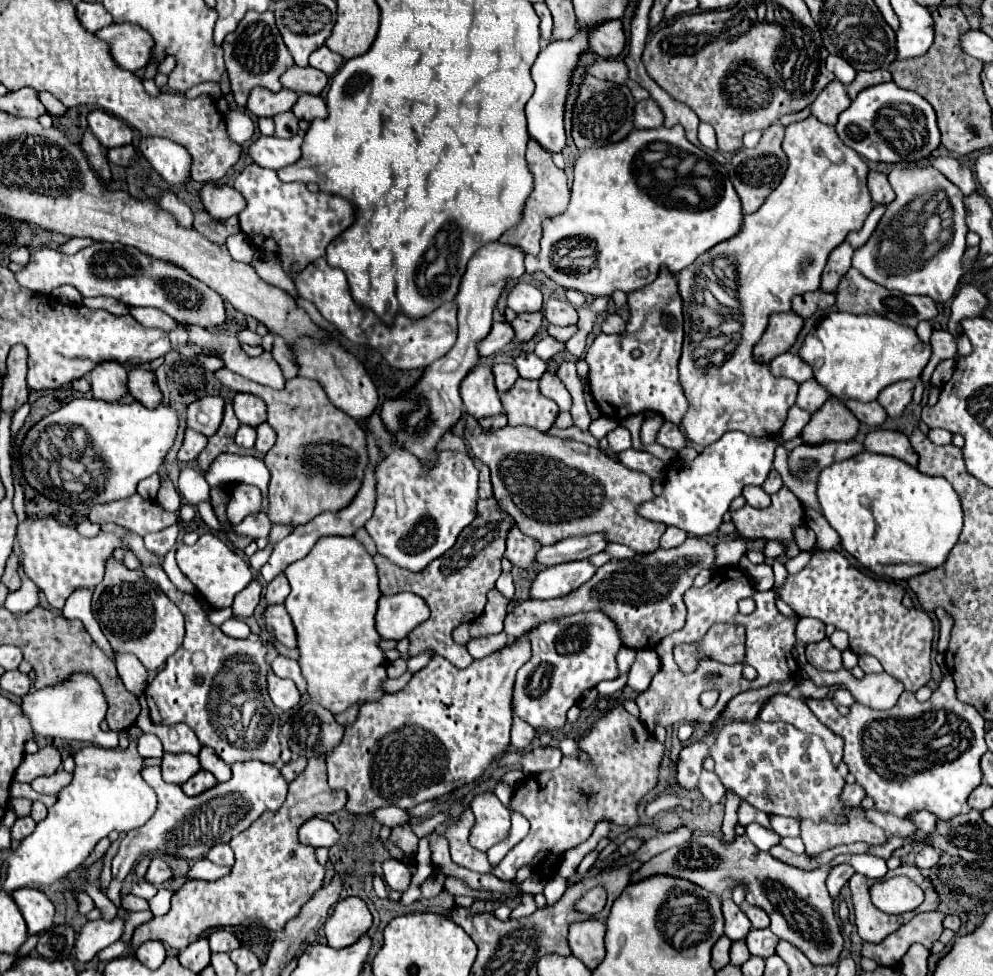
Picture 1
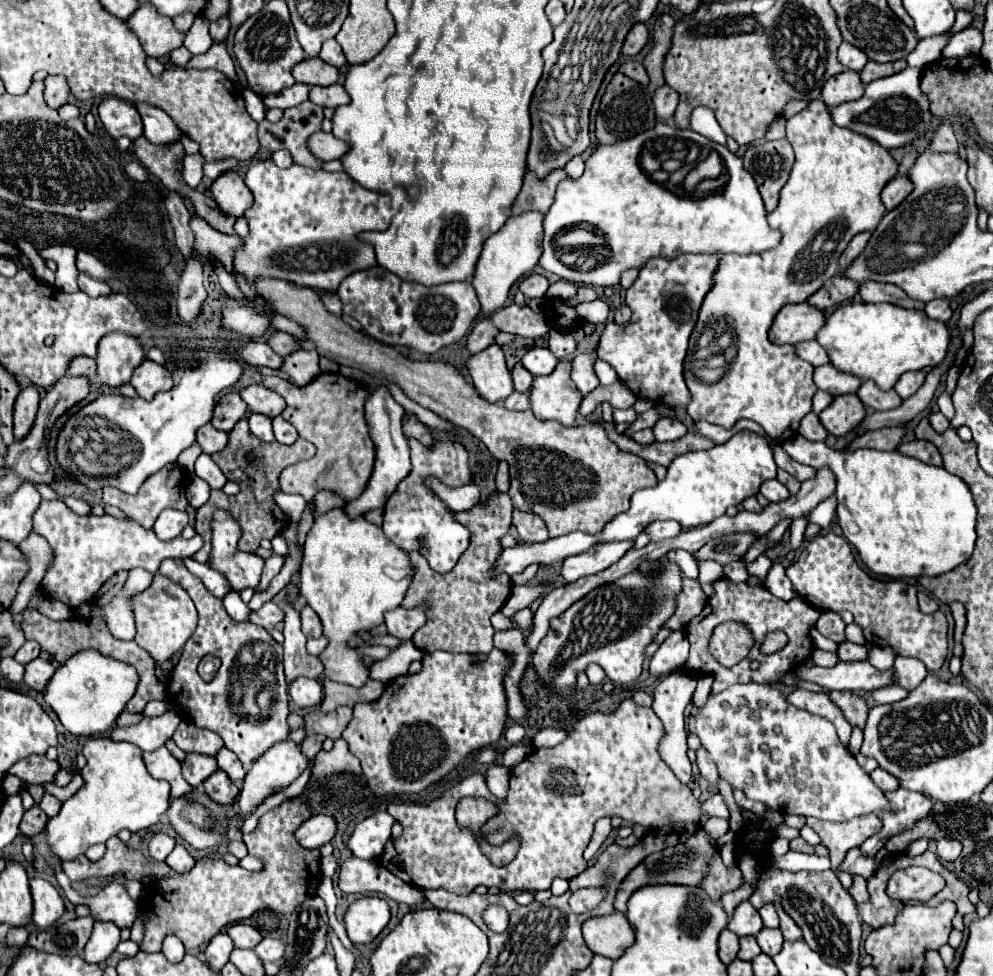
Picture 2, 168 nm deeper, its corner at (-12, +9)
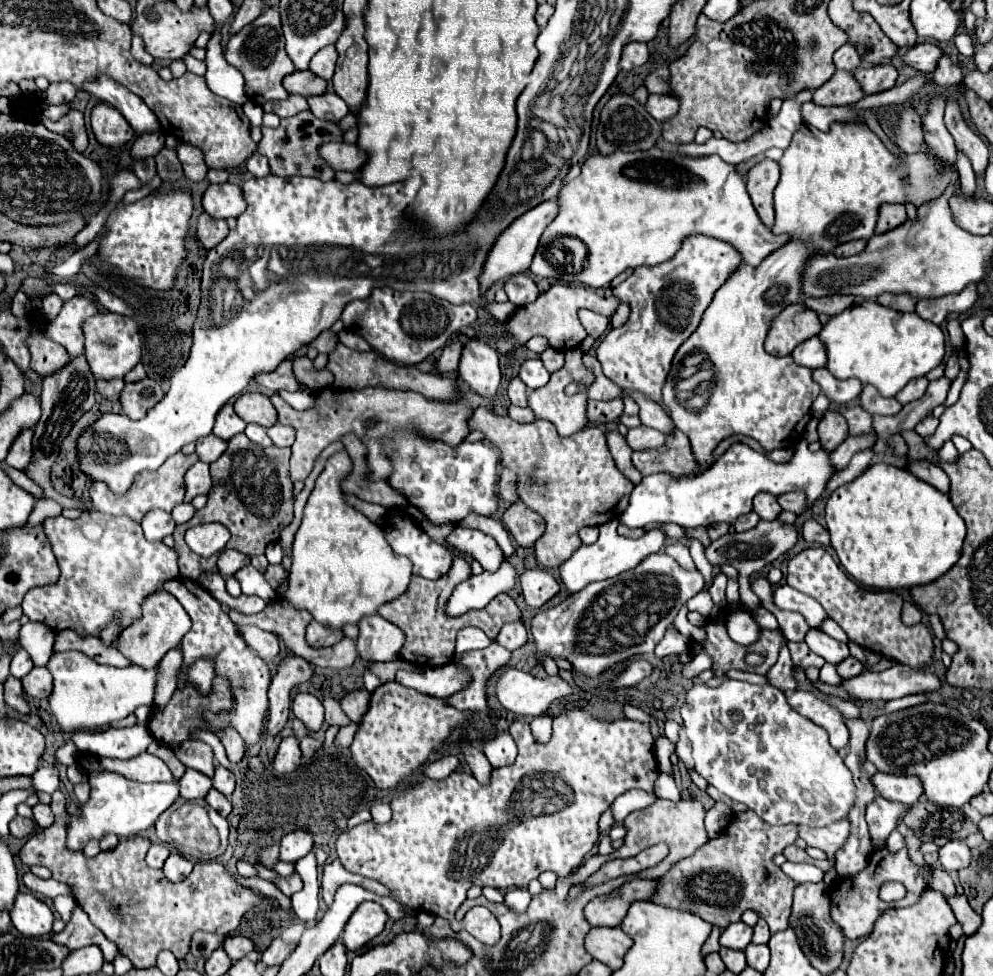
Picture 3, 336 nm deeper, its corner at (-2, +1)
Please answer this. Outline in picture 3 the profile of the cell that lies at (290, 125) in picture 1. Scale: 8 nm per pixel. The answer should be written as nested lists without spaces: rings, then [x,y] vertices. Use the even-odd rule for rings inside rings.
[[[307,111],[281,119],[281,125],[275,129],[263,127],[263,137],[257,145],[257,151],[269,159],[271,175],[277,177],[303,175],[303,177],[317,177],[321,181],[331,181],[335,179],[335,171],[327,167],[325,159],[319,155],[319,147],[329,141],[343,141],[341,127],[337,123],[317,119],[311,111]]]

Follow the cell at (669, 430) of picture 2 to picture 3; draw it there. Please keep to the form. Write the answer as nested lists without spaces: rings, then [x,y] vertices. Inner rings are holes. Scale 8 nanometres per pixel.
[[[635,427],[635,429],[629,429],[627,435],[625,435],[625,441],[631,449],[659,449],[659,445],[663,445],[663,433],[651,429],[651,427]]]

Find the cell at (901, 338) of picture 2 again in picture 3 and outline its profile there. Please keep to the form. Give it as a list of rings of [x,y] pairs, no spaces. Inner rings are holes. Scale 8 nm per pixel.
[[[873,299],[831,317],[821,329],[819,337],[827,347],[827,369],[835,377],[821,367],[813,371],[813,379],[833,403],[849,403],[851,399],[859,397],[863,389],[861,383],[875,385],[883,397],[895,397],[907,385],[907,381],[927,375],[943,361],[945,355],[945,335],[935,323],[921,319],[917,313],[899,313],[875,303]]]

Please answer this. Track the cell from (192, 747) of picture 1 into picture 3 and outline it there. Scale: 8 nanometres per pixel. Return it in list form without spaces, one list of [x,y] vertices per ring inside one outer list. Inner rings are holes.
[[[185,741],[179,749],[173,749],[173,753],[179,757],[179,761],[189,767],[195,769],[207,777],[213,777],[215,771],[215,757],[213,757],[213,749],[203,743],[203,741]]]

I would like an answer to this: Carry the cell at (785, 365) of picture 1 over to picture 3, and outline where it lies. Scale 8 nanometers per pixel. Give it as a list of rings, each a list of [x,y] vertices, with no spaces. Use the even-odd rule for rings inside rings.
[[[815,335],[807,341],[803,341],[795,351],[793,351],[793,359],[799,365],[805,365],[809,369],[817,369],[817,367],[825,367],[827,365],[827,351],[823,341]]]

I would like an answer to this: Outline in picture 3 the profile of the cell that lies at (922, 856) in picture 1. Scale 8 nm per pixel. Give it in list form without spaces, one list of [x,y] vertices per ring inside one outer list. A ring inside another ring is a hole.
[[[947,841],[939,849],[939,861],[945,867],[945,871],[959,871],[969,867],[971,863],[971,849],[965,845],[965,841]]]

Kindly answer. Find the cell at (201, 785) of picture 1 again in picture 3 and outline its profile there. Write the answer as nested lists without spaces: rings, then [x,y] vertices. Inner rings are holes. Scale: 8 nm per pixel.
[[[211,789],[211,791],[207,793],[205,801],[207,801],[219,815],[223,815],[223,817],[227,817],[227,815],[231,813],[231,803],[229,803],[229,799],[223,797],[221,793],[217,793],[217,789]]]

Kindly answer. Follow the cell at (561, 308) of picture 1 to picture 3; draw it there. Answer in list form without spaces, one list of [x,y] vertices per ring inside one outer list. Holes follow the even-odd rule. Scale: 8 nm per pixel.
[[[587,309],[579,311],[579,319],[581,319],[585,331],[587,331],[591,337],[595,337],[595,339],[599,339],[599,337],[611,327],[609,317],[603,317],[603,315],[591,313],[591,311],[587,311]]]

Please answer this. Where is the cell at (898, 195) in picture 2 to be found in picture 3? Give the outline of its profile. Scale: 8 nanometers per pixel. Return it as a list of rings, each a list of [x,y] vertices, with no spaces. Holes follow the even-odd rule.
[[[883,205],[875,233],[877,235],[879,233],[887,233],[887,231],[903,225],[905,221],[907,221],[907,213],[905,213],[903,205]]]

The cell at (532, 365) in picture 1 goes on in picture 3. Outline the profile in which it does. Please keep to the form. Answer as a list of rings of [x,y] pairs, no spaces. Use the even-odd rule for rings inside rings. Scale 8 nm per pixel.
[[[529,359],[521,365],[521,371],[519,371],[519,379],[533,391],[533,389],[539,389],[543,385],[549,383],[549,377],[551,373],[541,365],[539,359]]]

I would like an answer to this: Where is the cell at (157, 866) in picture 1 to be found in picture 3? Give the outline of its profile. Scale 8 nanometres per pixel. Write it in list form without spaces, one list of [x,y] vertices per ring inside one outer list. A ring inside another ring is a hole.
[[[171,853],[163,865],[163,873],[169,881],[183,881],[193,871],[193,867],[195,863],[183,857],[181,853]]]

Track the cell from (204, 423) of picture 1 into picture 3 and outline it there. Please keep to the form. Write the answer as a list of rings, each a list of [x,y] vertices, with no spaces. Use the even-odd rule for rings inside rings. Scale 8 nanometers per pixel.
[[[225,405],[221,411],[219,411],[219,417],[215,421],[215,429],[213,433],[221,439],[231,439],[233,435],[237,433],[243,433],[243,429],[247,427],[247,423],[233,411],[233,405]]]

